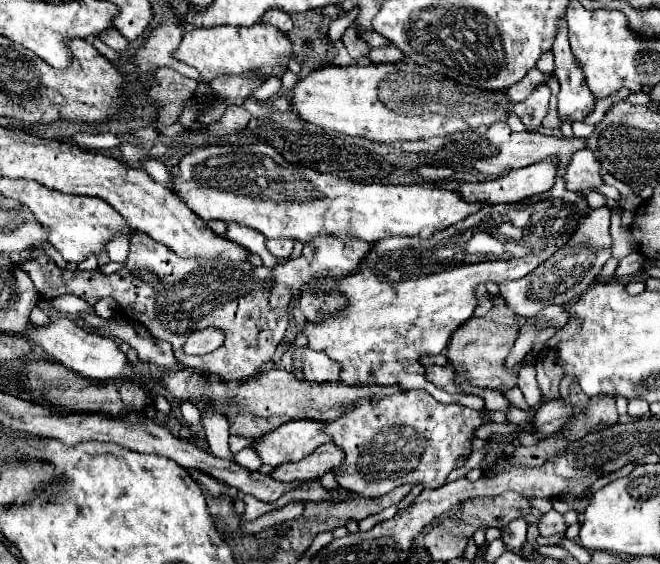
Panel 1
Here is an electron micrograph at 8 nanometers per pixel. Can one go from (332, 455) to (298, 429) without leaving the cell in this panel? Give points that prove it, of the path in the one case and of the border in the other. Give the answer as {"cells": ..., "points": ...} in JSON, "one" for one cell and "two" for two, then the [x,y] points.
{"cells":"two","points":[[276,467],[290,462],[299,462],[302,458],[312,454],[318,446],[333,441]]}

